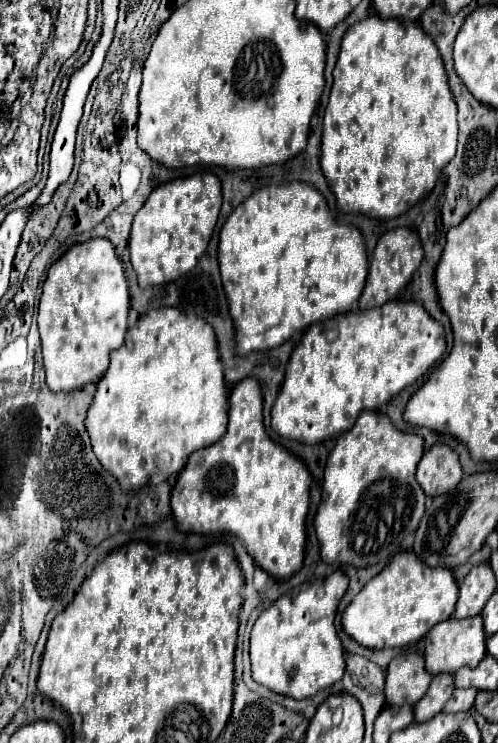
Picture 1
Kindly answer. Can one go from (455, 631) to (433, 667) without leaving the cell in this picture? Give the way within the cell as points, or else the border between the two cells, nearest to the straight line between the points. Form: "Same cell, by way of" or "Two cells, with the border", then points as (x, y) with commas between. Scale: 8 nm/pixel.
Same cell, by way of (436, 660)

